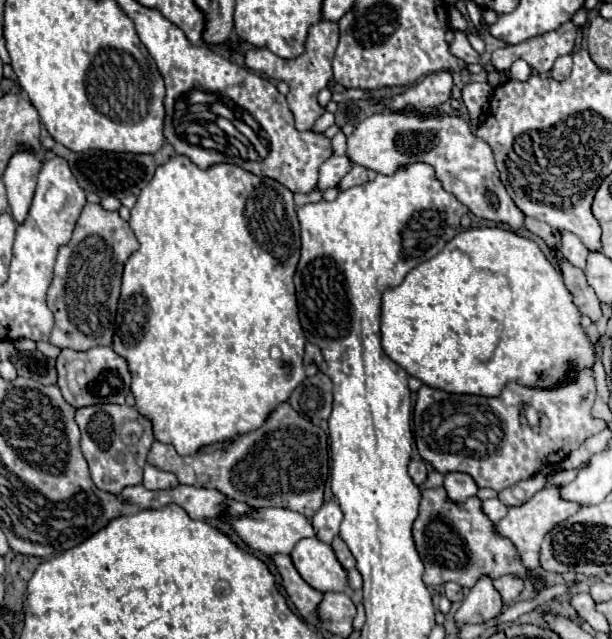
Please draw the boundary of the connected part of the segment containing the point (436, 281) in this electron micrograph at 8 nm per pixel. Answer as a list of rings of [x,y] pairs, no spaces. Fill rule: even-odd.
[[[470,228],[456,234],[440,254],[418,264],[412,272],[406,274],[404,282],[394,288],[386,288],[382,294],[384,312],[382,312],[382,346],[386,354],[400,364],[410,376],[422,380],[426,386],[440,388],[454,394],[478,394],[478,396],[500,396],[506,382],[518,382],[530,388],[556,388],[562,384],[564,376],[572,368],[592,368],[594,364],[594,346],[590,344],[586,332],[580,326],[580,312],[572,302],[572,294],[566,290],[562,274],[544,258],[542,250],[528,238],[522,238],[510,230],[502,228]]]

